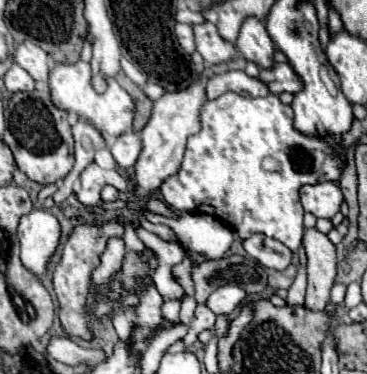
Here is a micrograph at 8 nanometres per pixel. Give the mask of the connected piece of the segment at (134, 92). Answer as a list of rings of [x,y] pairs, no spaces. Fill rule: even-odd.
[[[120,72],[118,76],[116,76],[116,82],[134,98],[134,106],[136,106],[136,114],[134,114],[134,124],[132,124],[132,128],[134,128],[134,132],[140,132],[144,126],[146,126],[146,122],[148,122],[148,118],[150,118],[150,112],[152,112],[152,100],[148,100],[146,98],[146,94],[138,88],[138,84],[134,84],[124,72]]]

